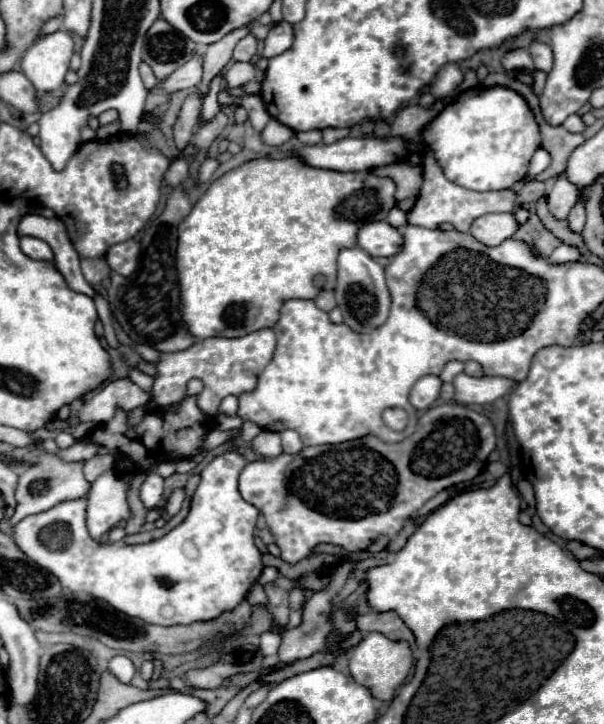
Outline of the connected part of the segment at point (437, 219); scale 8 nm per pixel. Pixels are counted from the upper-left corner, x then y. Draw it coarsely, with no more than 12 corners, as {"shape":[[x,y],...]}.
{"shape":[[431,151],[409,225],[469,231],[487,213],[513,211],[513,189],[471,191],[449,181]]}

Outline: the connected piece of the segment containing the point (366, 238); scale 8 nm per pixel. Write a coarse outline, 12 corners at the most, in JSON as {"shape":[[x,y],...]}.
{"shape":[[387,221],[359,229],[357,245],[371,257],[391,257],[403,237]]}

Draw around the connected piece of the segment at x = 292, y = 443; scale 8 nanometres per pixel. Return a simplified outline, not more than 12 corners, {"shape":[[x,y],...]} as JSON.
{"shape":[[293,429],[281,431],[285,453],[303,449],[299,435]]}

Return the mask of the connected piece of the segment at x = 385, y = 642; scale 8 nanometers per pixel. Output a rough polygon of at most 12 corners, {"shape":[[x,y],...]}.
{"shape":[[369,633],[349,671],[371,695],[391,701],[407,679],[407,641]]}

